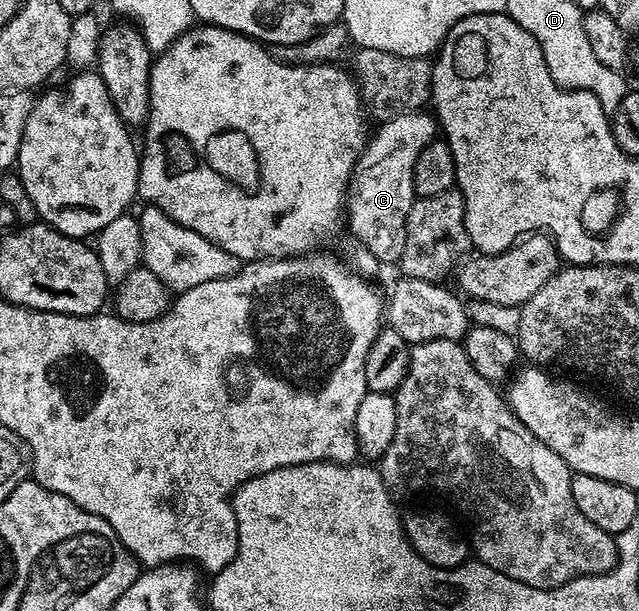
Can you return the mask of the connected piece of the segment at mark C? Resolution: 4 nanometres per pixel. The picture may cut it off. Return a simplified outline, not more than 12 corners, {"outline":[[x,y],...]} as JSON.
{"outline":[[403,112],[371,133],[346,197],[346,228],[399,265],[418,199],[414,162],[435,115]]}

